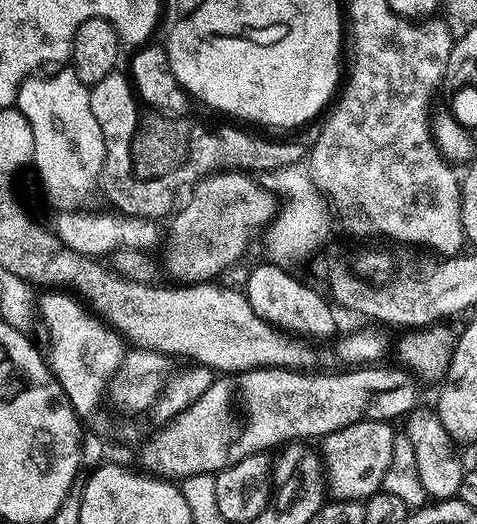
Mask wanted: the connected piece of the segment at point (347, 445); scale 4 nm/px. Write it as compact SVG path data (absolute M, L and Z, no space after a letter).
M364 419L320 440L319 449L325 464L327 491L334 500L364 501L382 490L387 465L391 465L391 445L395 434L394 428L389 427L392 426L380 419Z

